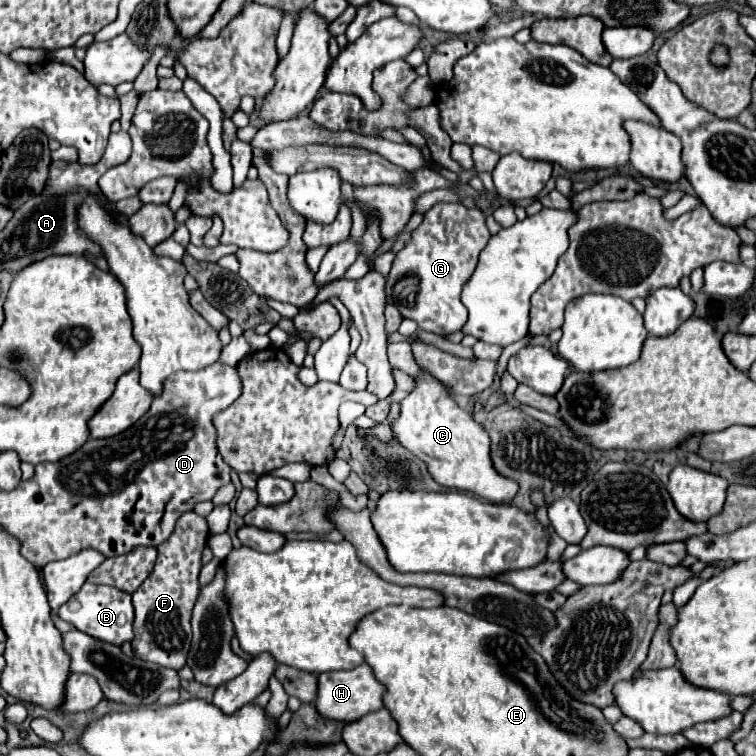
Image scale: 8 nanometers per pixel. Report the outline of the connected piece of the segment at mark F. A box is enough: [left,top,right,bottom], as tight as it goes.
[132,512,208,670]

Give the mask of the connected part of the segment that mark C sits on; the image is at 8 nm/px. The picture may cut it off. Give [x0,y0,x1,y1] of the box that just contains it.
[390,368,518,504]

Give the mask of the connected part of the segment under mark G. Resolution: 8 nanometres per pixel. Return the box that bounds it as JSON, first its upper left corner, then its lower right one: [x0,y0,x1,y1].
[386,202,490,334]

